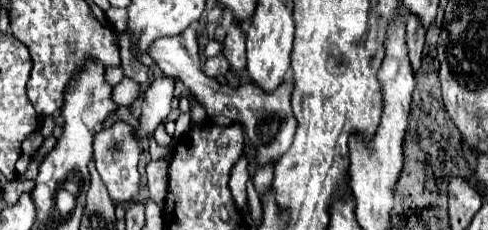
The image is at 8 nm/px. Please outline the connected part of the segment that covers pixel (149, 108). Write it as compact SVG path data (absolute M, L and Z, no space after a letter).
M159 75L151 81L149 89L145 91L143 107L141 107L141 125L137 129L139 139L147 139L153 129L165 121L165 117L171 111L173 101L173 89L175 89L175 77Z

